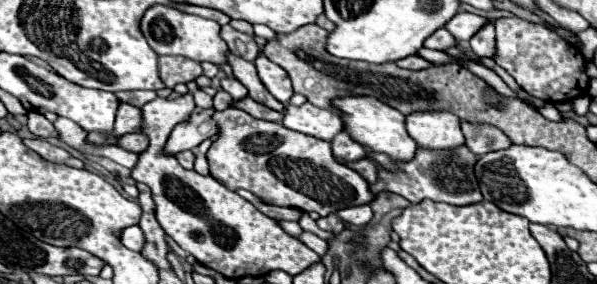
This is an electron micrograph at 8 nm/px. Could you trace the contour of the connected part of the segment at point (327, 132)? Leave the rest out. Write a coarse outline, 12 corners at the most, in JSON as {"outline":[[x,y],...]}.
{"outline":[[287,105],[287,129],[331,141],[343,123],[329,109]]}

